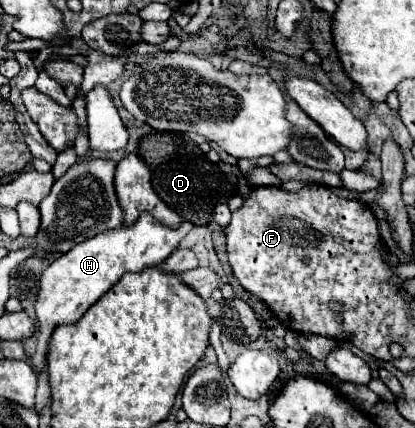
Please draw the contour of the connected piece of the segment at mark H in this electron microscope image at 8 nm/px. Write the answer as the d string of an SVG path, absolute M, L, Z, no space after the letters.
M143 212L135 224L105 230L81 242L79 246L73 246L69 252L59 256L51 266L47 266L41 274L41 290L35 302L39 332L23 340L25 350L29 350L31 366L37 372L43 370L47 342L51 340L51 334L59 324L75 324L115 282L119 282L119 278L125 272L141 272L149 266L163 264L191 228L193 226L189 222L183 222L177 228L169 228L161 224L157 218L153 218L149 212Z

